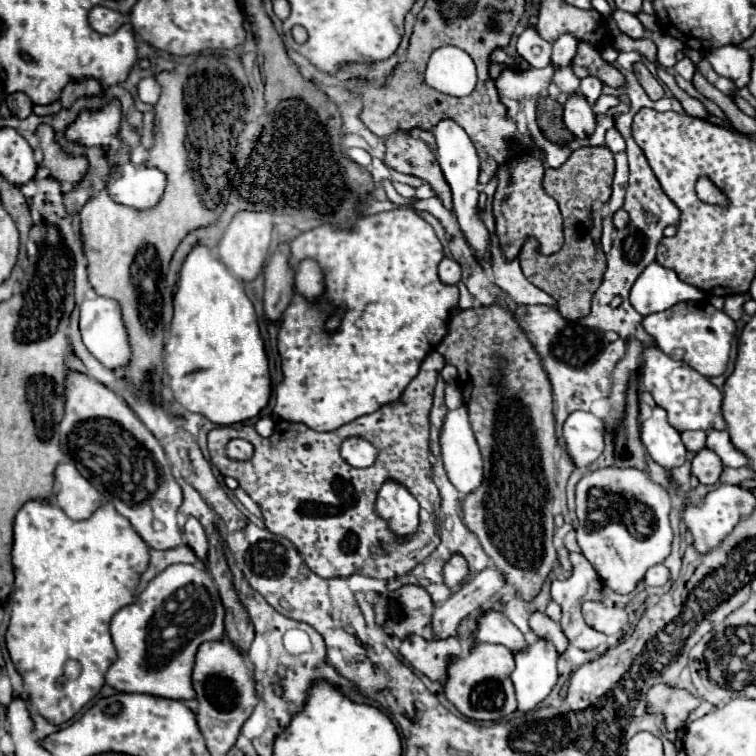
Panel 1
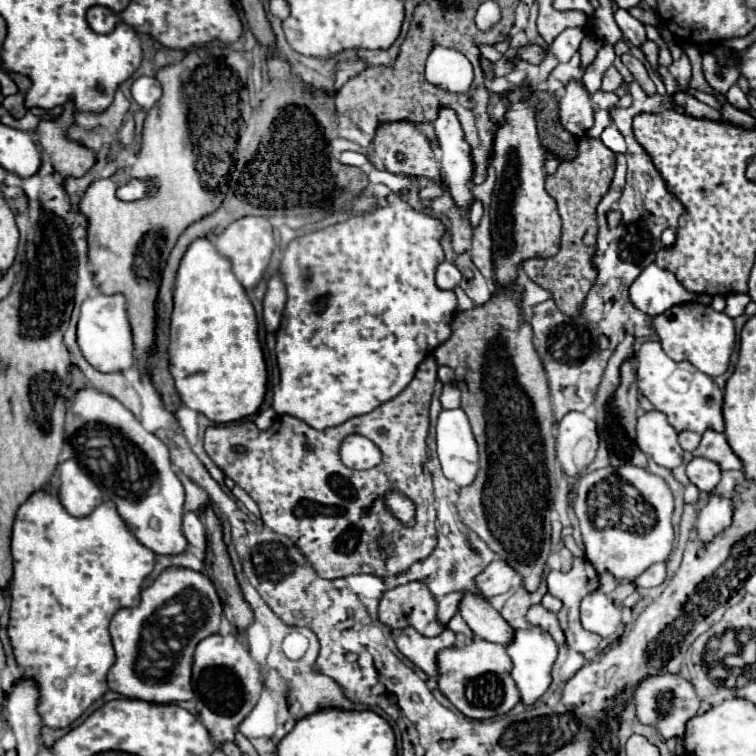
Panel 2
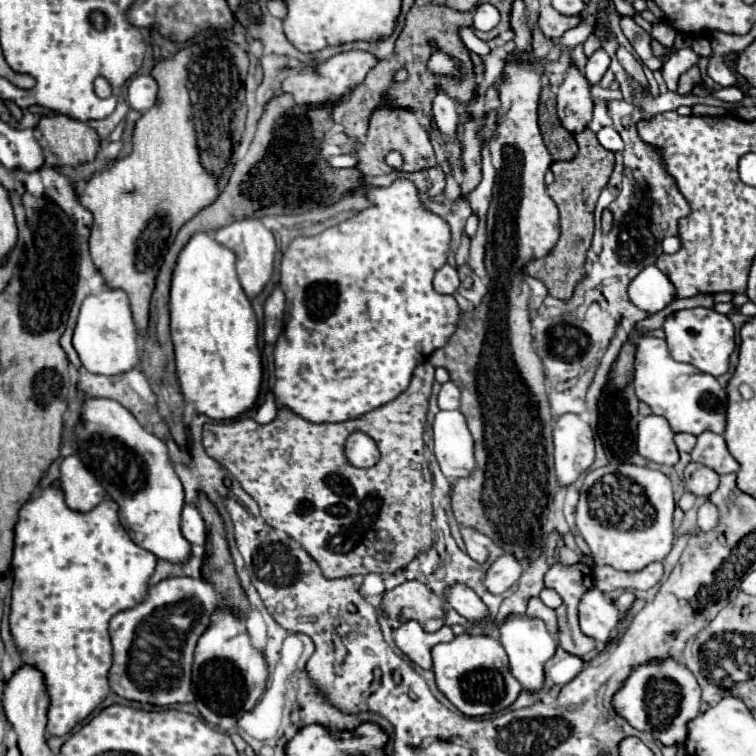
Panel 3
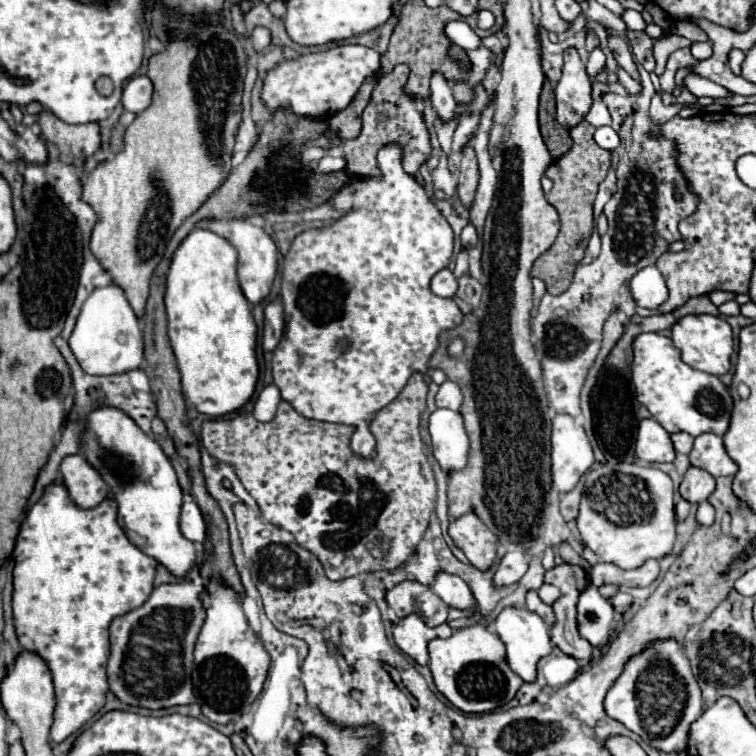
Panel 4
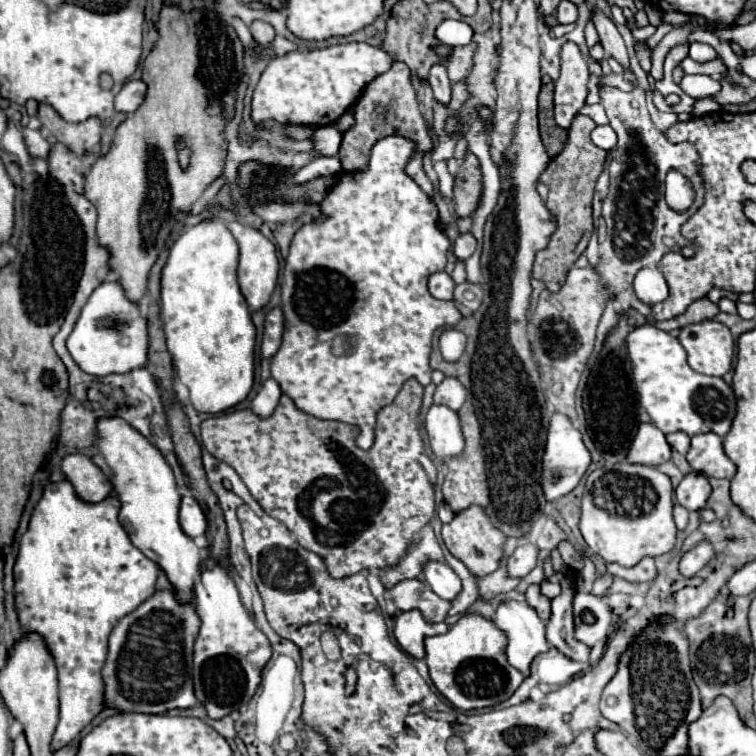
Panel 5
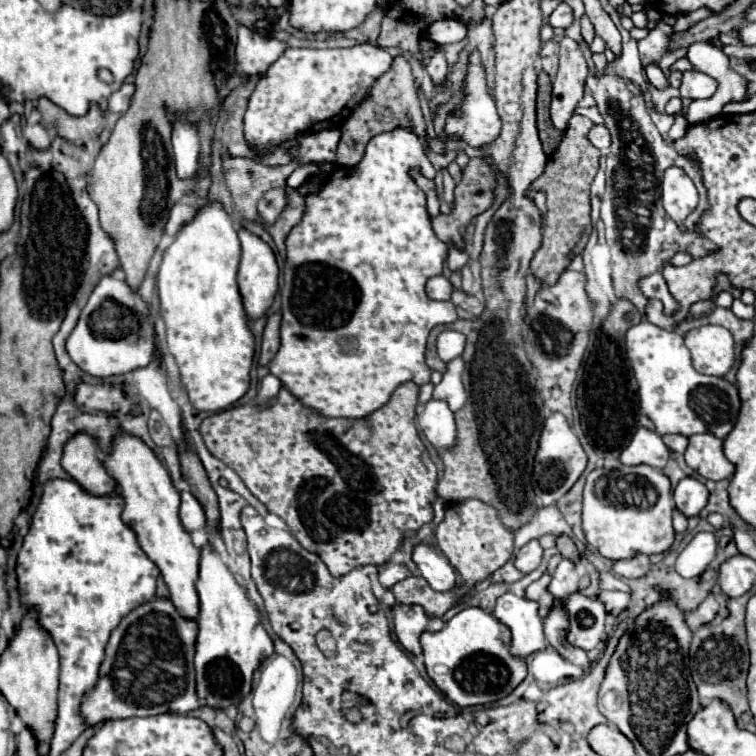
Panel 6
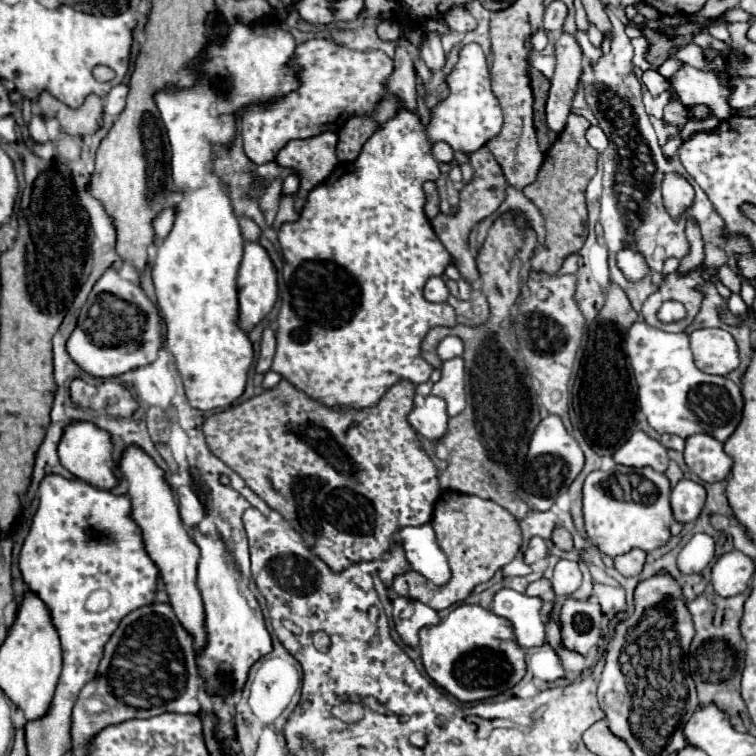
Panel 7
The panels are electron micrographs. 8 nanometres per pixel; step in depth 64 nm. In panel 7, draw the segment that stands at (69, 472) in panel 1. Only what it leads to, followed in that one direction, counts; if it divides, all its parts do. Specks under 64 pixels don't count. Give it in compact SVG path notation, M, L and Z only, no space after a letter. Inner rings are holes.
M74 422L70 424L64 434L62 440L58 444L58 456L60 456L60 464L70 470L76 478L84 480L86 484L100 488L100 490L112 490L118 484L116 478L116 470L112 464L112 444L110 444L110 434L104 432L102 428L94 426L92 422Z

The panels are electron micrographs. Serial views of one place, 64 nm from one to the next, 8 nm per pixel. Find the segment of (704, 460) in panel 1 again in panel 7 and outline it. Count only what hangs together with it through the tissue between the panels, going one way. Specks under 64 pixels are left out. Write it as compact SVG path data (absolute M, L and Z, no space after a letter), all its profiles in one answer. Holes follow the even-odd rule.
M684 478L672 488L672 496L670 496L672 512L674 518L682 524L696 520L704 508L704 502L706 502L706 490L698 482Z

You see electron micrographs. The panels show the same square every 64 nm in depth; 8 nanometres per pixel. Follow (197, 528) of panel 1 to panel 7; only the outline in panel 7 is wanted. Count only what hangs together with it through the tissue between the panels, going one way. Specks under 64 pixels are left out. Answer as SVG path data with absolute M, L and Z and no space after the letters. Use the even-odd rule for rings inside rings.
M180 486L178 488L178 506L180 506L180 518L184 522L184 526L194 528L200 524L200 520L204 518L204 508L198 500L198 496L192 492L192 488L188 486Z

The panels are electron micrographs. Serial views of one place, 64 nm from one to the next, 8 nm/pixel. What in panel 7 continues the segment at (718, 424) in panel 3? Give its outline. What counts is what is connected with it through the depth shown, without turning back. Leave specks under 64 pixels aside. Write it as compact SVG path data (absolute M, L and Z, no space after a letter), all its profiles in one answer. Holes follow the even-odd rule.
M640 320L630 326L624 349L638 382L640 410L658 434L688 438L704 432L726 442L726 438L736 430L744 406L740 388L724 376L710 376L694 366L688 334L670 334Z

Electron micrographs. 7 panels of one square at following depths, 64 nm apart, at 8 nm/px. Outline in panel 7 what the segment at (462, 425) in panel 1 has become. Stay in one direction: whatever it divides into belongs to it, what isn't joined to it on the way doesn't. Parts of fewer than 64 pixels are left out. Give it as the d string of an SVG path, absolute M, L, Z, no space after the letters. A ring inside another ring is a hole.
M428 396L424 404L414 406L414 410L408 416L408 422L412 424L412 428L432 442L438 442L446 436L448 420L450 416L446 410L446 402L438 396Z

